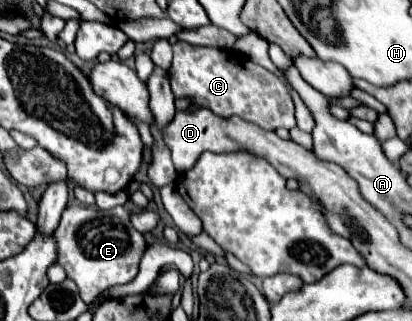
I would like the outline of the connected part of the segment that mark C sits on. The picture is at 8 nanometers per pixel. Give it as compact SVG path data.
M177 41L173 45L169 81L175 97L187 97L191 101L189 111L207 107L223 119L241 117L243 121L257 123L265 131L295 127L295 107L285 83L275 73L267 71L247 57L243 59L243 55L235 53L233 49L197 47Z

